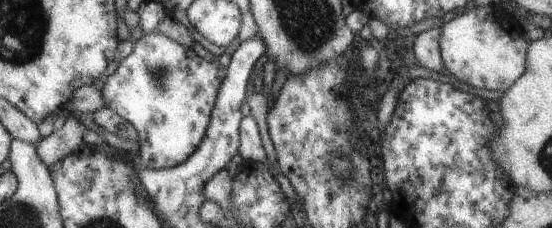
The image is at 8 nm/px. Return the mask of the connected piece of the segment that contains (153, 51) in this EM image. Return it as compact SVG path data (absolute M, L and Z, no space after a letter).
M157 29L143 35L134 44L132 52L120 60L118 68L109 74L102 88L106 107L115 110L139 130L139 152L132 158L140 169L169 169L181 165L192 156L206 136L221 86L229 70L217 60L210 62L200 58L192 48L178 44L176 40L161 34Z

